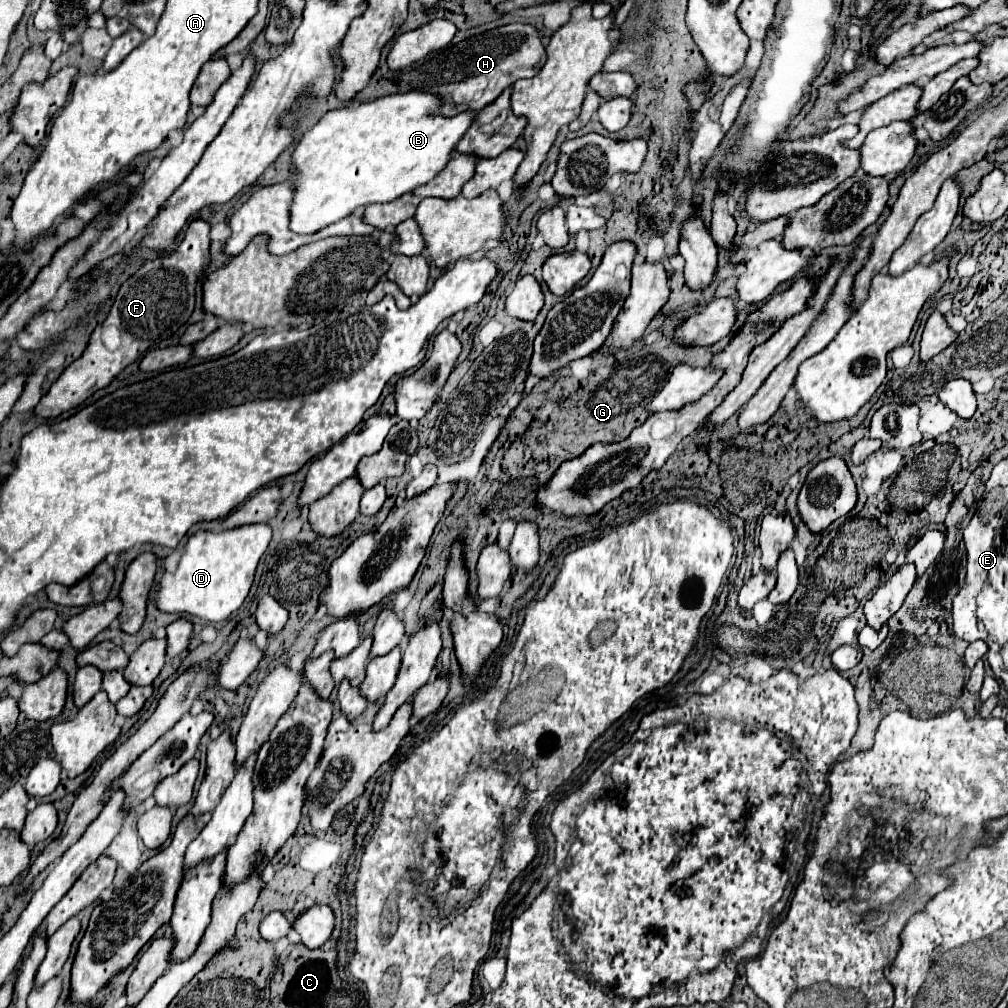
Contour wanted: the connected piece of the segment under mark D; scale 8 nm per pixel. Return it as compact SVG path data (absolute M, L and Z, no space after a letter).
M249 524L235 530L197 532L187 540L177 572L165 572L155 588L153 600L161 612L191 614L207 622L221 622L235 612L249 594L255 568L271 542L271 528Z

